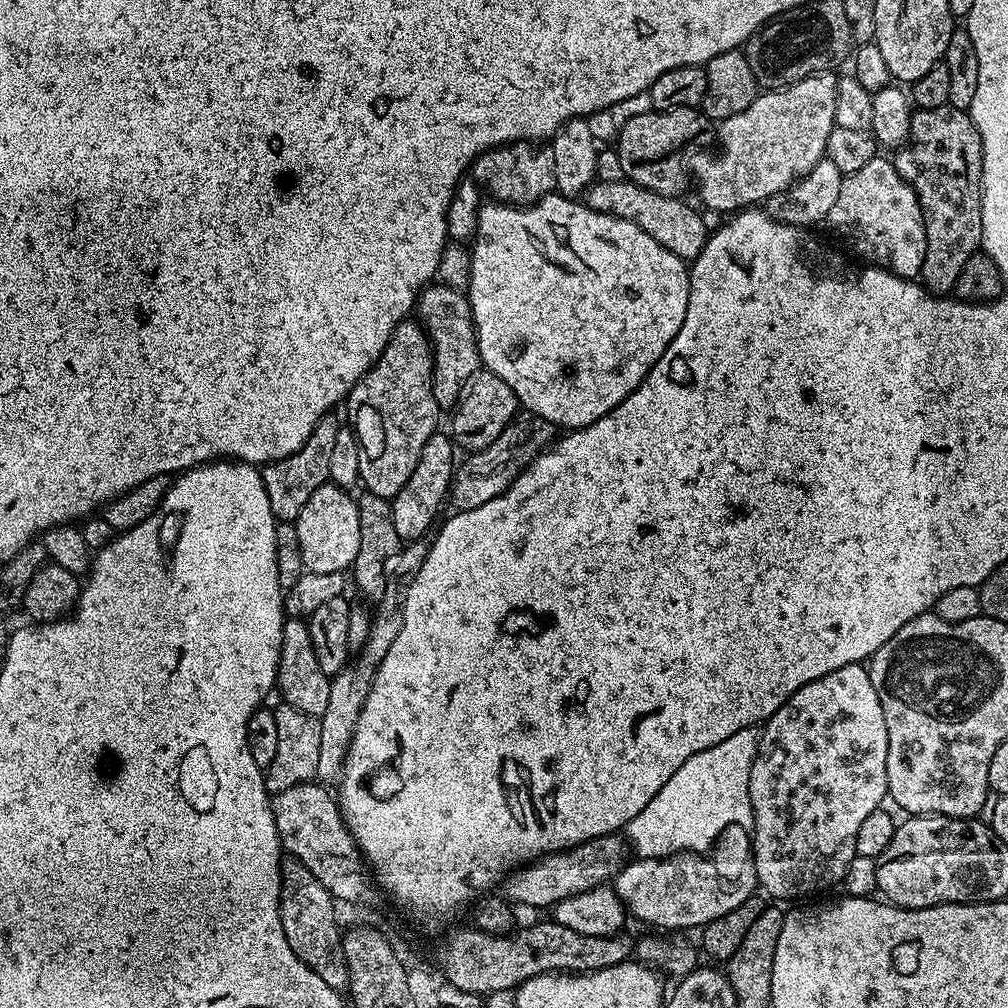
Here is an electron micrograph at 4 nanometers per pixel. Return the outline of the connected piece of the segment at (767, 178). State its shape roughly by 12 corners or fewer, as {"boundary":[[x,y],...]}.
{"boundary":[[837,77],[761,91],[696,164],[712,212],[784,192],[836,127]]}

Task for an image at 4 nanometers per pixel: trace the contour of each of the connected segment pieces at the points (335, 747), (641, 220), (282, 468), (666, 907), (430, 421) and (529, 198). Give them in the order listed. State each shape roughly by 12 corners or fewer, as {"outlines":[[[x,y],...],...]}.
{"outlines":[[[428,544],[401,547],[366,642],[330,679],[316,780],[339,781],[354,726]],[[597,179],[587,208],[634,222],[679,260],[710,235],[679,195]],[[335,411],[262,475],[277,521],[294,522],[329,483],[342,420]],[[749,829],[707,854],[629,859],[614,887],[660,928],[696,928],[757,891]],[[423,324],[348,393],[364,492],[391,500],[438,430]],[[518,140],[484,152],[471,179],[493,201],[537,204],[555,189],[554,150]]]}

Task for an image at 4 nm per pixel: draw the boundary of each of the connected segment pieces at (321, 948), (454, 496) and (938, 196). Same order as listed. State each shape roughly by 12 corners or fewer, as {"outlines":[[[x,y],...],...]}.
{"outlines":[[[280,865],[282,934],[326,986],[347,989],[337,901]],[[521,411],[455,469],[451,507],[498,498],[553,443],[556,425]],[[913,111],[892,165],[926,226],[919,279],[955,289],[982,245],[971,115]]]}

